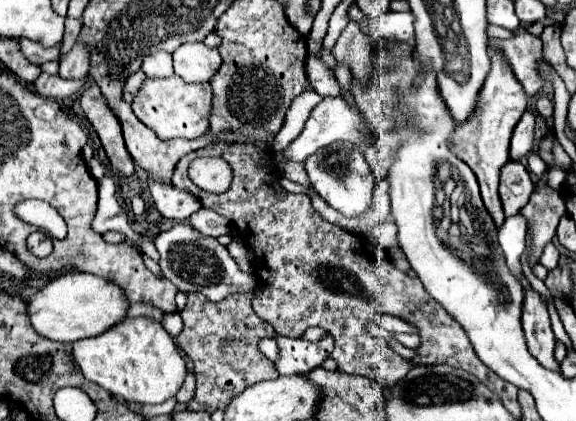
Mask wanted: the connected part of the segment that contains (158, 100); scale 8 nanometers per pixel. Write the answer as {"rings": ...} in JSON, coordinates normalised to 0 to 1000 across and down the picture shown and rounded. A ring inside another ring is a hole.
{"rings":[[[299,178],[288,188],[253,188],[229,240],[236,278],[257,297],[281,335],[292,330],[344,330],[361,311],[361,264],[368,259],[365,197],[323,197],[316,183]]]}

